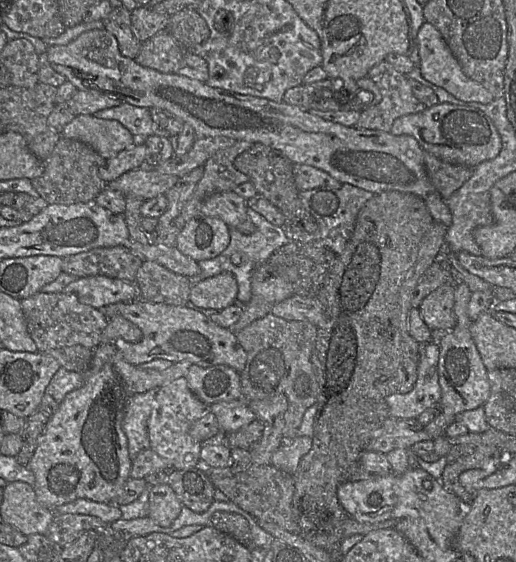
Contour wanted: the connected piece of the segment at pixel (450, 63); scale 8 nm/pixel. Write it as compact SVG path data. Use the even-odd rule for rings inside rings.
M425 22L419 28L416 40L420 58L419 69L425 80L443 88L463 102L488 104L495 99L484 86L465 75L459 62L446 45L441 33L432 24Z

